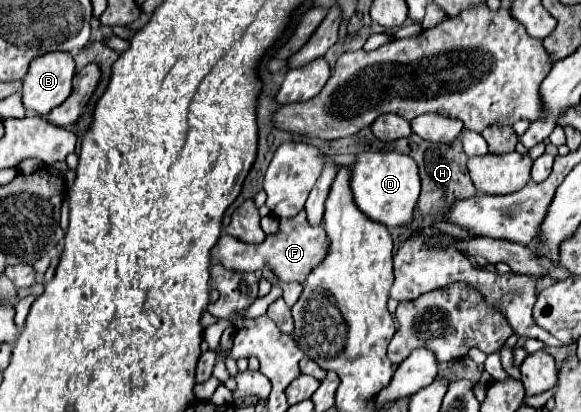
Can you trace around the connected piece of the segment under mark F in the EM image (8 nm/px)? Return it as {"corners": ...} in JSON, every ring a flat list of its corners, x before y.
{"corners":[[305,211,295,215,293,219,281,219,279,221,279,233,267,235,267,239,261,245,249,245,239,239,233,239,231,235,223,235,219,243,213,249,213,257,221,259,221,265,241,271,241,273,255,273,263,267,271,267,281,281,299,281,303,283,311,269,325,257,327,253,327,235,323,225,311,227,307,223]]}

